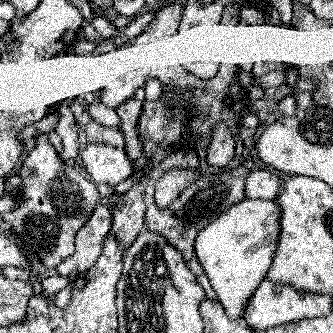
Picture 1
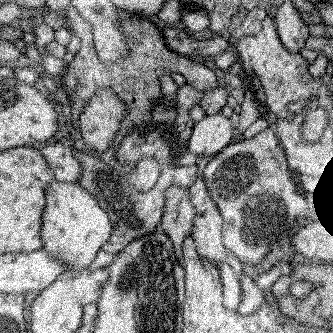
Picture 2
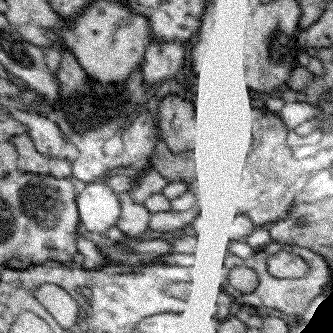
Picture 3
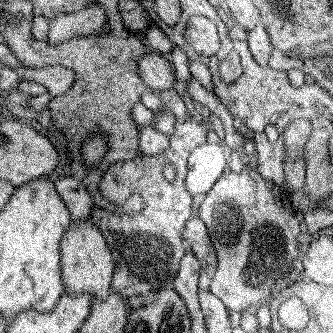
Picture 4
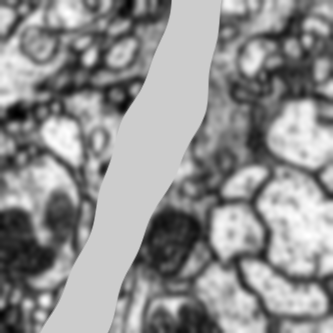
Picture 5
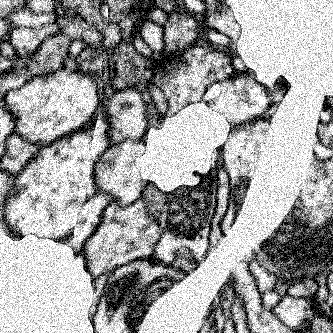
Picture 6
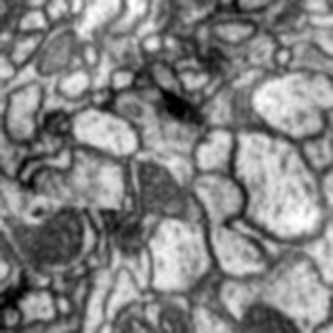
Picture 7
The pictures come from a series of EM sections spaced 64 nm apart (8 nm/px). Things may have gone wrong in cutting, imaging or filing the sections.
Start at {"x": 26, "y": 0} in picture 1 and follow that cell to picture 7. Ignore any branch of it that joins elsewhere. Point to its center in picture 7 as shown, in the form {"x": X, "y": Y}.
{"x": 57, "y": 9}

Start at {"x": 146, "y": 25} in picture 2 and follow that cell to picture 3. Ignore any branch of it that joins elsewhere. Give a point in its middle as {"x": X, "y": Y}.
{"x": 263, "y": 181}

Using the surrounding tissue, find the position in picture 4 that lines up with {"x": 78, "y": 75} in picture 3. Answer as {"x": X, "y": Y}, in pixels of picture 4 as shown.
{"x": 120, "y": 278}

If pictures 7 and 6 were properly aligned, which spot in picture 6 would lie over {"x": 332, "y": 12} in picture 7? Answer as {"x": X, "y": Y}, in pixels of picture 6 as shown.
{"x": 33, "y": 6}

